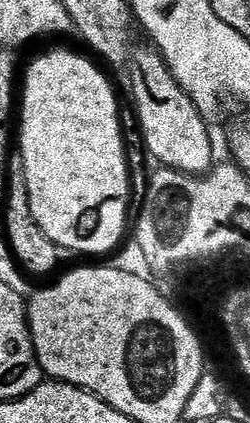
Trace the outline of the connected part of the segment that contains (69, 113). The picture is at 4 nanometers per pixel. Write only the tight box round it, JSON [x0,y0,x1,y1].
[18,52,132,256]

